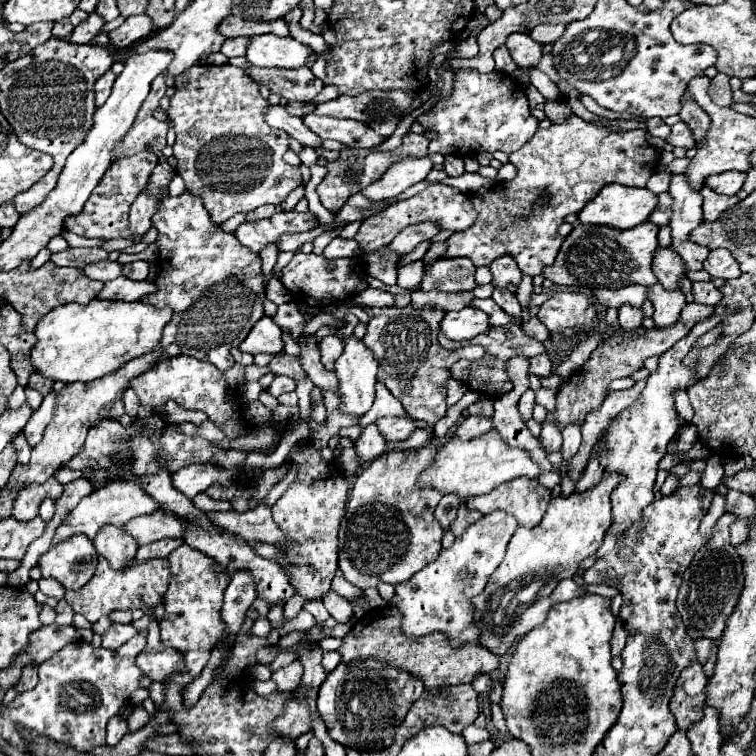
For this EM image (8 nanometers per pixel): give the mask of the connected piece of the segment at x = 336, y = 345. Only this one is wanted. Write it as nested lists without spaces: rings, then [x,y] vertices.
[[[326,336],[320,342],[320,354],[322,354],[322,364],[326,366],[326,370],[334,370],[334,362],[338,360],[338,356],[344,350],[344,342],[338,336]]]

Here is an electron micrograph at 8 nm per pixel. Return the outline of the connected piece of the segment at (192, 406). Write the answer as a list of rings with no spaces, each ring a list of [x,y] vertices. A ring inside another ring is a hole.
[[[186,356],[166,358],[166,360],[158,362],[146,374],[134,378],[134,382],[130,382],[130,386],[138,394],[140,404],[144,404],[148,408],[160,408],[168,400],[174,400],[184,410],[204,412],[208,416],[208,420],[214,422],[228,438],[248,434],[246,426],[236,420],[240,416],[240,412],[238,412],[240,402],[235,402],[236,391],[228,387],[221,372],[214,370],[214,366],[210,366],[206,362],[198,362],[198,360],[186,358]]]

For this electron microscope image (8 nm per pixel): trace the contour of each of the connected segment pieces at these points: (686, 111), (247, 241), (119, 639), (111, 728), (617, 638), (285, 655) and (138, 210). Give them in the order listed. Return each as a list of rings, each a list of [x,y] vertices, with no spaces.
[[[682,96],[680,102],[682,102],[682,110],[680,110],[678,116],[680,116],[682,122],[688,124],[688,128],[692,130],[692,134],[694,134],[694,138],[698,142],[706,134],[706,130],[710,128],[710,118],[692,98]]]
[[[310,210],[306,212],[276,212],[270,218],[258,220],[258,222],[244,222],[236,228],[236,238],[250,248],[252,252],[260,252],[266,246],[274,244],[278,246],[280,238],[284,234],[298,234],[308,232],[318,226],[316,214]]]
[[[110,624],[110,628],[102,634],[102,646],[108,650],[118,650],[124,642],[134,638],[138,630],[132,624]]]
[[[114,716],[108,722],[108,746],[114,746],[122,740],[122,736],[128,734],[128,726],[126,720],[122,716]]]
[[[616,618],[616,628],[614,628],[614,634],[612,634],[612,656],[620,656],[622,648],[624,648],[624,642],[626,642],[626,630],[622,626],[622,620]]]
[[[280,652],[278,656],[276,656],[276,660],[270,664],[270,670],[272,672],[276,672],[278,668],[284,668],[284,666],[288,666],[290,662],[294,662],[296,660],[296,654],[294,652]]]
[[[142,192],[134,200],[134,204],[130,208],[130,232],[134,236],[132,238],[134,244],[142,242],[142,238],[150,230],[150,226],[152,226],[150,224],[150,218],[152,218],[156,206],[158,206],[158,202],[154,202],[154,198],[150,198],[150,194],[146,194],[146,192]]]

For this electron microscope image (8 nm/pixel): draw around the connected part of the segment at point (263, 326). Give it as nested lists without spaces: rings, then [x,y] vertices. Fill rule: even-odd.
[[[262,316],[238,348],[248,354],[260,354],[260,350],[268,350],[266,354],[278,354],[284,350],[282,330],[268,316]]]

